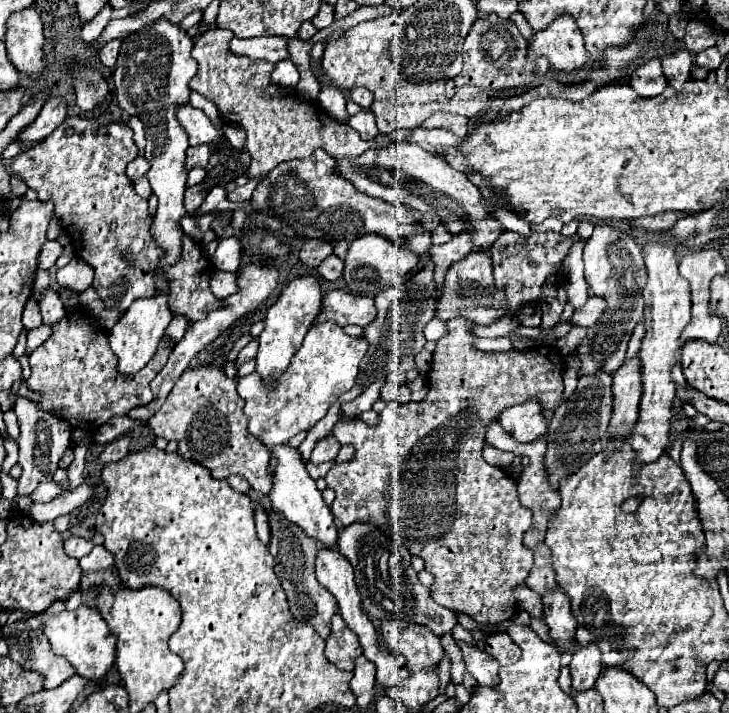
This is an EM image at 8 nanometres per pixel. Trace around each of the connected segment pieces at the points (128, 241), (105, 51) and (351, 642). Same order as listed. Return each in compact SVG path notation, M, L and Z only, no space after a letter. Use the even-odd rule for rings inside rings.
M68 117L64 123L48 135L44 141L22 151L14 163L12 173L26 181L30 189L38 193L40 201L52 201L54 213L66 233L70 233L76 255L94 269L94 287L98 289L106 307L118 307L122 313L126 307L140 299L154 295L154 267L162 257L162 249L150 235L152 219L148 215L146 199L140 199L124 175L128 161L138 155L138 147L132 139L132 129L124 123L98 125L84 117Z
M118 39L106 43L102 49L100 49L100 61L106 65L106 67L114 67L116 65L116 57L118 57L118 51L120 51L120 43Z
M338 613L332 619L332 631L326 639L324 655L330 663L334 663L338 669L344 671L352 671L354 659L362 655L362 645L358 643L358 635L354 635L354 631L348 629L348 625Z

